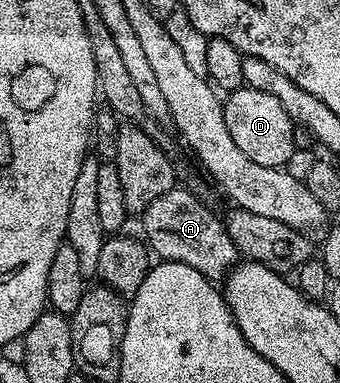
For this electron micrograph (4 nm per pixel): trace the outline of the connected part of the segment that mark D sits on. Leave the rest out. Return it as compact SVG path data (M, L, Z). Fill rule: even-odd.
M246 86L226 93L223 117L229 135L233 137L233 142L237 142L237 150L243 151L261 166L286 169L289 158L295 153L297 125L289 118L285 106L273 98L273 94L265 94L265 90L253 90Z

